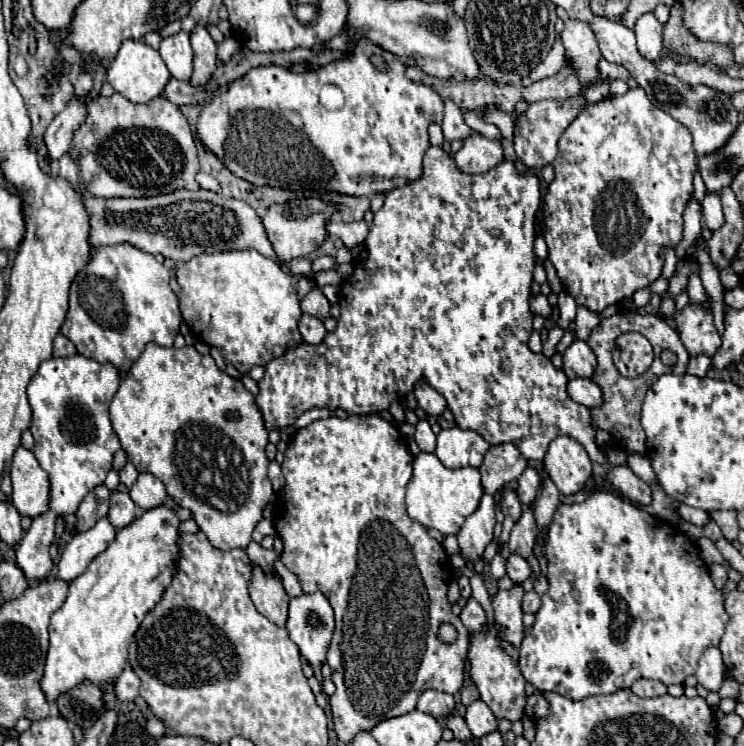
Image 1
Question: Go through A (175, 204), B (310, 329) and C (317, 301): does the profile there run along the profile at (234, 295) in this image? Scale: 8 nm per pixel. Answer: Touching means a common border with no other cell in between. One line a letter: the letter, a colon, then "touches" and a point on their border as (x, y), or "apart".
A: touches (229, 250)
B: touches (298, 328)
C: touches (299, 305)

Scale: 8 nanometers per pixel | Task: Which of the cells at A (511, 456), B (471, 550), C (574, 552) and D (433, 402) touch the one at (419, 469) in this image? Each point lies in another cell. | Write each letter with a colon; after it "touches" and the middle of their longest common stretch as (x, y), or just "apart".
A: touches (481, 480)
B: touches (470, 514)
C: apart
D: apart

